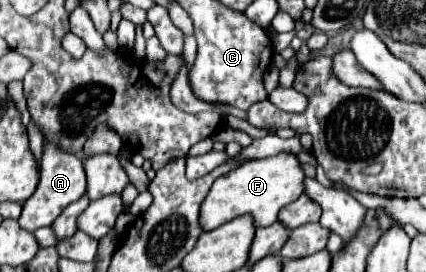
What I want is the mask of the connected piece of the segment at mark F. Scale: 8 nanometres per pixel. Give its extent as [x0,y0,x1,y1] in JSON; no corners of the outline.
[200,152,306,230]

